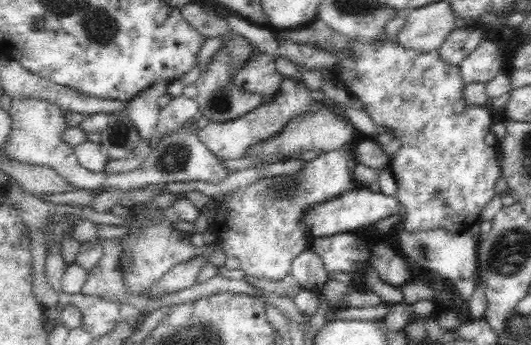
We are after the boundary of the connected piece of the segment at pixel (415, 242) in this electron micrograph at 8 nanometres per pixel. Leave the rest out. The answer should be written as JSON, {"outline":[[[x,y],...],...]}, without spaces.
{"outline":[[[405,228],[397,232],[398,252],[406,258],[411,265],[433,270],[440,279],[458,280],[458,278],[471,278],[478,282],[477,243],[470,230],[464,232],[448,232],[441,228],[434,230],[416,230],[407,232]]]}

